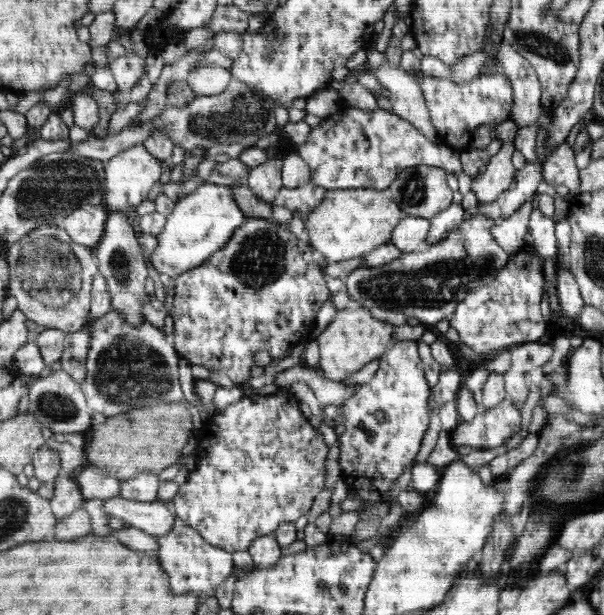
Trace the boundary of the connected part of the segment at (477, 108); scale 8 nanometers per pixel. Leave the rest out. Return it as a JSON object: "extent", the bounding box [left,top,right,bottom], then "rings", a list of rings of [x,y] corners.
{"extent":[400,50,514,150],"rings":[[[404,50],[400,58],[400,64],[404,71],[416,76],[423,90],[426,104],[429,108],[429,116],[437,131],[442,144],[452,148],[463,150],[470,147],[476,128],[480,125],[501,124],[503,121],[512,120],[512,105],[514,104],[514,89],[512,81],[500,62],[493,65],[489,74],[480,74],[469,82],[456,84],[443,77],[434,77],[422,74],[422,62],[410,50]]]}

